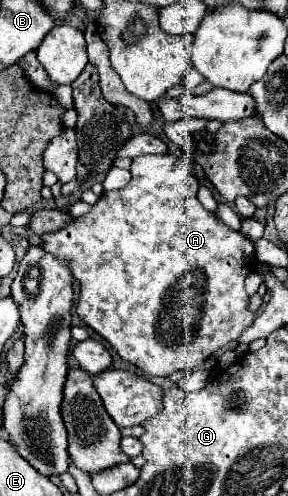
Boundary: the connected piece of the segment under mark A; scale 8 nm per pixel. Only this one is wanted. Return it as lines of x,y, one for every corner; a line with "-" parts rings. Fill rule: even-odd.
150,154
150,156
138,156
130,164
132,180
114,192
104,192
98,202
92,206
92,210
80,218
72,218
62,230
58,232
48,232
42,234
42,248
50,252
52,256
64,260
70,264
72,276
80,282
80,300
78,300
78,316
96,330
116,352
122,360
134,364
138,370
144,374
152,376
170,376
176,370
186,370
192,372
198,364
202,364
208,356
218,352
220,348
228,346
232,340
238,340
240,334
252,326
256,320
256,312
250,310
250,298
244,290
244,278
256,268
256,256
254,256
254,244
236,230
230,230
226,224
222,224
212,212
208,212
200,202
198,202
197,192
200,188
198,180
194,174
191,160
174,158
172,154

